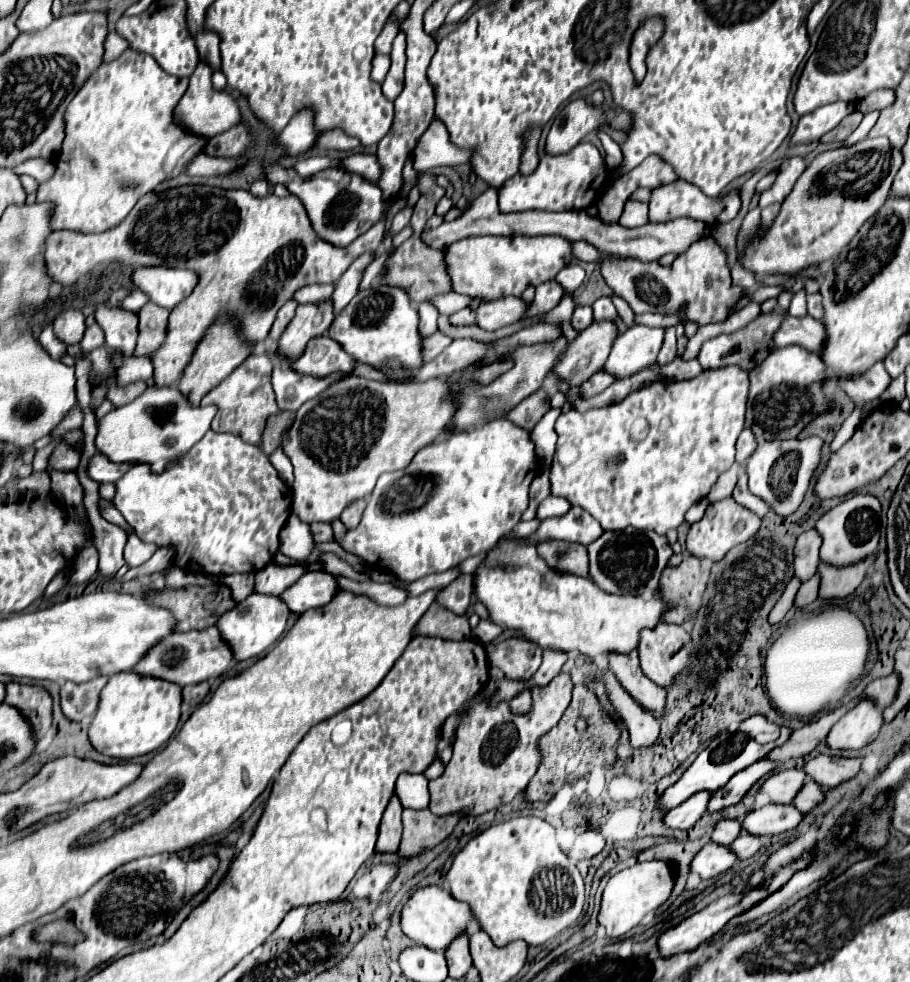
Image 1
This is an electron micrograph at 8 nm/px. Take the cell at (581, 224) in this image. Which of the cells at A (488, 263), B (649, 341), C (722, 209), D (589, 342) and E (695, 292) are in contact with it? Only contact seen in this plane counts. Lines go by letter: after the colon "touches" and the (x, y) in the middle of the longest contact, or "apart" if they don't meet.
A: touches (524, 235)
B: apart
C: touches (681, 217)
D: apart
E: touches (612, 256)

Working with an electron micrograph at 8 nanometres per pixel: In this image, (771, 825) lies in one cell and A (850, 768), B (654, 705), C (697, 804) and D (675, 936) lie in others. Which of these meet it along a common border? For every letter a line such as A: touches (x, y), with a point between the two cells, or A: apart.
A: apart
B: apart
C: apart
D: apart

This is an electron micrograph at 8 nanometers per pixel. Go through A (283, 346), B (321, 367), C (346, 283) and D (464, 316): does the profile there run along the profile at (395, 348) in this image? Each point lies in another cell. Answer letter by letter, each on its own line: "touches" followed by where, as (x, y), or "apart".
A: touches (331, 323)
B: touches (342, 347)
C: touches (346, 304)
D: apart

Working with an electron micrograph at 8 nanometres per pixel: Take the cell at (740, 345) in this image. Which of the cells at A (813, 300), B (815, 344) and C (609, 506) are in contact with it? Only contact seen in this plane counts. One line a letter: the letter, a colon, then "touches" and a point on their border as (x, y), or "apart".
A: apart
B: touches (775, 331)
C: touches (727, 364)

